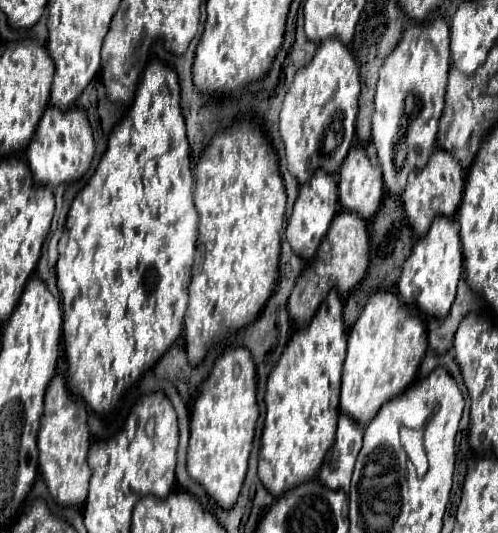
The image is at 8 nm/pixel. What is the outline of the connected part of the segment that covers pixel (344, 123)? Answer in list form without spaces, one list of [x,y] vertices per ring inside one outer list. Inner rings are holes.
[[[322,41],[314,59],[296,73],[280,111],[286,161],[298,183],[308,181],[320,167],[334,173],[342,165],[356,135],[358,95],[360,73],[354,55],[342,41]]]

